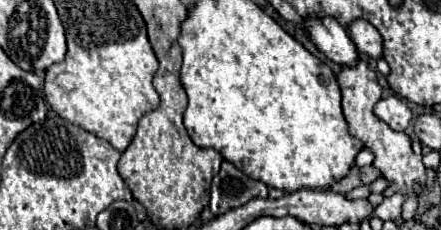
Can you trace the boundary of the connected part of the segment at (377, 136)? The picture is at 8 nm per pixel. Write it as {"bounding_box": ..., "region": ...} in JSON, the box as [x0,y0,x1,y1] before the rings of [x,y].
{"bounding_box":[339,59,425,197],"region":[[[359,59],[355,67],[343,67],[339,73],[339,87],[343,93],[343,115],[349,123],[349,133],[363,141],[363,145],[373,151],[373,167],[379,169],[379,173],[389,181],[389,187],[383,191],[383,197],[391,197],[395,193],[409,195],[413,191],[419,191],[425,187],[425,165],[421,163],[421,157],[413,153],[411,141],[405,133],[397,133],[389,129],[387,123],[375,119],[373,107],[381,99],[381,87],[377,83],[375,71],[369,69],[365,59]]]}

